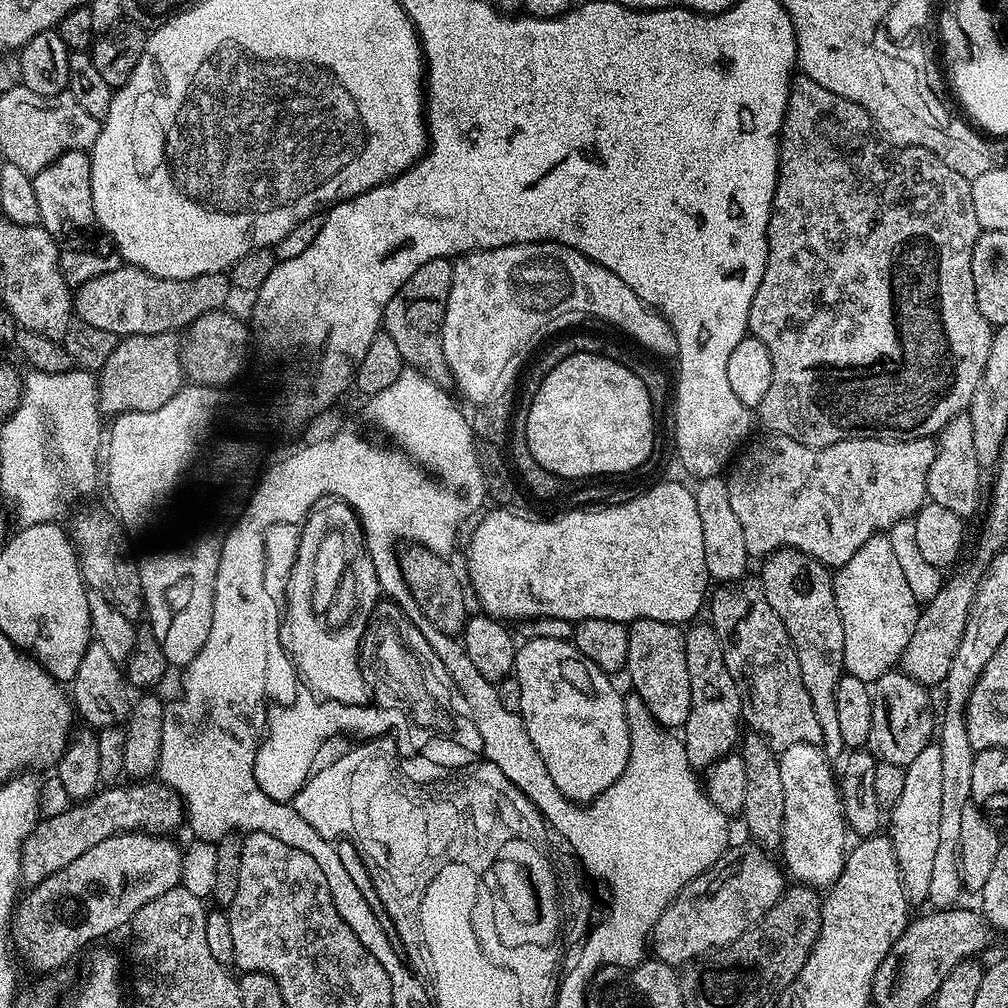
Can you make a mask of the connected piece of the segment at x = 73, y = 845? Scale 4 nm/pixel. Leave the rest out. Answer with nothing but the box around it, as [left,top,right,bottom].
[20,782,186,886]

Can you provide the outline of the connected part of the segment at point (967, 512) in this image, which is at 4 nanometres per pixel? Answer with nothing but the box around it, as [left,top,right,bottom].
[926,414,982,518]

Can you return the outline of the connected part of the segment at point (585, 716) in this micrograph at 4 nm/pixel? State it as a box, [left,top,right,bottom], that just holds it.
[514,639,630,805]

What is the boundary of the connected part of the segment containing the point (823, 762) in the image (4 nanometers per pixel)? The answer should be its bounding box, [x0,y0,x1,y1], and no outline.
[779,744,846,890]

